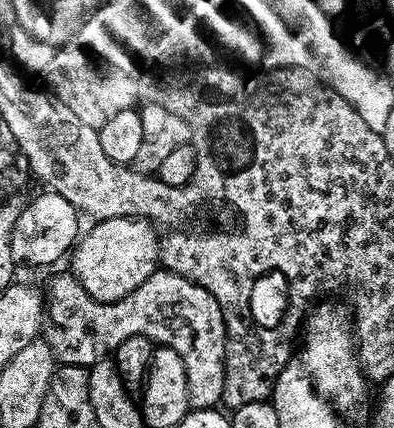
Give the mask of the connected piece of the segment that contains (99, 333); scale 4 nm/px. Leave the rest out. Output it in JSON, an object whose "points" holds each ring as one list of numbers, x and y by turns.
{"points":[[158,268,157,272,145,280,131,295,118,301,96,301,83,291,83,283,74,277,72,272,61,273,49,285,45,303,45,320,43,322,43,340,51,347,53,357,61,365,94,365,96,361,106,360,123,339,131,339,131,335,143,335,158,346,174,349,183,359,187,367,187,387,189,388,189,404,193,409,211,409,221,405,223,395,223,379,225,378,225,320,223,311,211,295,203,287,183,279,183,275,175,275,169,269]]}

